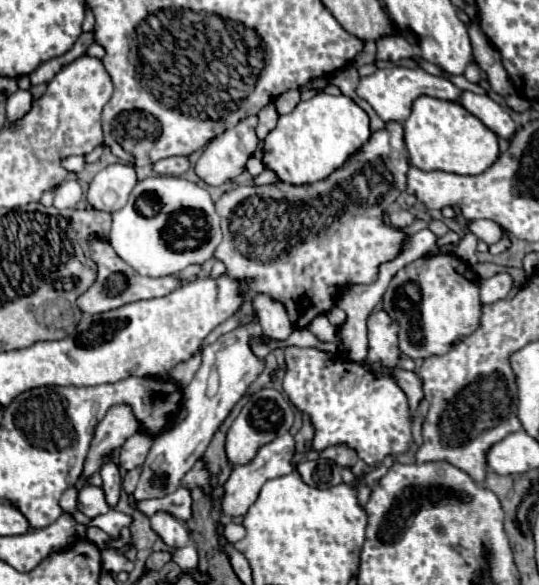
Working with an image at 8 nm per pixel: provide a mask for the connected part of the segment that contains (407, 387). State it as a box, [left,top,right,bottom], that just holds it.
[391,369,423,411]

